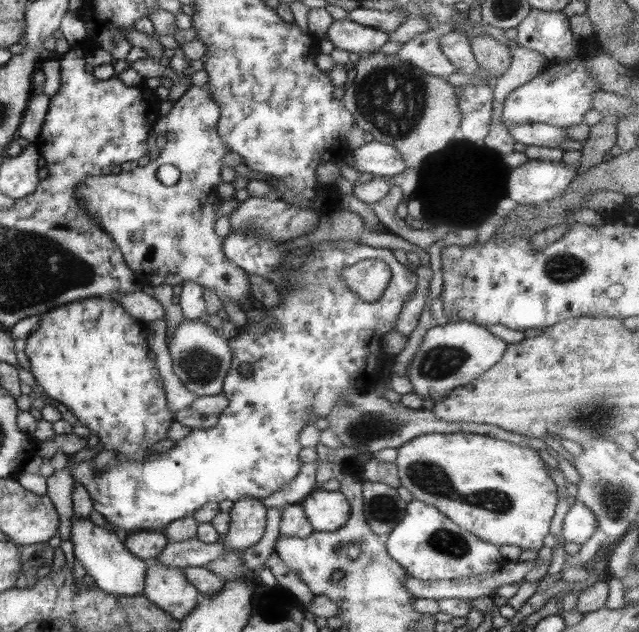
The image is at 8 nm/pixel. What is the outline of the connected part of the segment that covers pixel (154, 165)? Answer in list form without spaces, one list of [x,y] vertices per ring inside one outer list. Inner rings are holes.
[[[191,85],[191,87],[173,104],[166,116],[161,116],[153,127],[154,135],[166,134],[168,143],[160,156],[146,166],[138,166],[131,172],[88,177],[76,187],[74,194],[87,213],[97,220],[100,228],[106,231],[122,252],[125,263],[137,276],[139,283],[149,285],[182,284],[194,281],[200,286],[209,288],[218,295],[222,302],[233,301],[243,307],[257,304],[251,292],[247,272],[224,256],[222,244],[224,239],[214,232],[214,222],[218,219],[214,213],[223,202],[219,194],[221,178],[221,161],[230,153],[226,142],[218,136],[218,120],[221,116],[218,101],[213,99],[209,86]],[[161,164],[172,164],[180,171],[180,180],[174,186],[164,186],[157,178]]]

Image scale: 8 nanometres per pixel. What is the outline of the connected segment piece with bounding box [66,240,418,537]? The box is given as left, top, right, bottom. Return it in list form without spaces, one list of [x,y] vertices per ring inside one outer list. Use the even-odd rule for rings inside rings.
[[[346,240],[346,241],[328,241],[327,243],[320,243],[319,246],[316,246],[316,250],[314,250],[314,252],[310,252],[309,254],[306,254],[305,256],[301,257],[298,261],[299,261],[299,267],[298,268],[292,268],[292,269],[297,269],[297,273],[295,274],[295,277],[292,277],[289,280],[289,285],[284,289],[280,289],[279,293],[281,294],[281,301],[280,304],[277,307],[271,307],[271,308],[266,308],[267,312],[269,312],[269,315],[263,320],[260,321],[257,324],[253,324],[251,323],[250,320],[248,320],[247,325],[244,328],[240,328],[240,332],[232,338],[228,339],[228,344],[230,347],[230,350],[232,351],[232,358],[231,358],[231,363],[230,363],[230,368],[228,369],[228,372],[226,373],[226,376],[224,377],[224,384],[223,384],[223,390],[222,393],[224,395],[227,396],[227,399],[229,400],[228,406],[219,414],[218,417],[218,422],[210,429],[197,429],[197,428],[192,428],[191,433],[189,433],[186,437],[184,437],[184,439],[180,439],[180,441],[177,442],[177,444],[174,445],[174,448],[172,448],[172,450],[168,450],[167,452],[152,452],[151,454],[149,454],[145,460],[125,460],[124,462],[117,462],[116,465],[108,465],[104,468],[104,471],[102,471],[102,473],[98,473],[98,475],[96,474],[96,471],[94,471],[94,469],[92,469],[92,466],[94,466],[94,459],[89,460],[89,461],[80,461],[80,462],[73,462],[73,460],[71,460],[71,455],[68,455],[68,461],[67,461],[67,465],[66,467],[68,467],[71,470],[71,475],[73,476],[73,479],[76,481],[78,481],[79,483],[82,483],[83,486],[85,486],[87,488],[87,491],[90,493],[91,499],[93,500],[93,507],[94,510],[96,510],[96,512],[99,512],[100,514],[102,514],[102,516],[106,517],[107,523],[111,526],[110,530],[112,530],[112,532],[116,532],[117,530],[124,530],[124,534],[126,534],[126,537],[129,534],[132,533],[137,533],[137,532],[144,532],[144,531],[158,531],[158,532],[163,532],[164,528],[166,528],[166,526],[168,524],[170,524],[170,522],[174,522],[174,520],[178,520],[178,518],[186,518],[188,516],[192,516],[193,512],[195,510],[198,510],[198,508],[200,508],[201,506],[204,506],[204,504],[206,504],[207,502],[220,502],[221,500],[232,500],[234,503],[237,500],[240,500],[241,498],[244,497],[254,497],[257,499],[265,499],[267,496],[270,496],[272,493],[275,493],[276,491],[279,491],[280,489],[283,489],[288,483],[291,482],[291,480],[297,476],[297,474],[300,472],[301,466],[303,465],[303,462],[300,460],[300,451],[303,449],[303,446],[299,443],[298,437],[299,434],[301,433],[301,430],[308,424],[310,423],[310,416],[312,416],[312,414],[316,414],[316,416],[328,416],[328,414],[330,414],[330,411],[332,410],[332,408],[334,408],[335,406],[337,406],[337,404],[339,402],[341,402],[342,400],[342,393],[344,393],[344,391],[350,391],[350,389],[358,389],[358,391],[360,390],[367,390],[367,388],[372,388],[374,389],[375,386],[377,385],[377,383],[379,383],[379,380],[381,378],[383,378],[383,374],[382,374],[382,370],[388,365],[388,358],[387,355],[384,353],[384,350],[382,349],[382,338],[384,337],[384,335],[387,332],[390,332],[393,330],[393,328],[395,328],[395,324],[396,321],[398,320],[398,315],[400,314],[400,311],[402,310],[402,307],[406,304],[406,302],[408,302],[409,296],[413,297],[415,295],[416,292],[416,287],[417,287],[417,276],[416,273],[413,273],[412,271],[410,271],[410,269],[408,269],[408,267],[406,267],[405,265],[402,265],[400,262],[398,262],[398,260],[396,260],[395,256],[394,256],[394,252],[392,252],[393,250],[388,250],[388,248],[372,248],[372,246],[366,246],[366,244],[362,244],[362,242],[358,242],[357,240]],[[362,260],[380,260],[380,261],[384,261],[391,270],[391,277],[390,277],[390,282],[388,283],[388,286],[385,288],[385,291],[383,292],[383,295],[380,297],[380,300],[377,301],[365,301],[362,300],[358,294],[356,294],[344,281],[343,278],[341,277],[341,272],[344,269],[348,269],[348,268],[354,268],[357,264],[360,264],[360,262]],[[243,364],[249,364],[250,366],[252,366],[252,372],[251,373],[246,373],[246,375],[244,375],[244,373],[242,373],[240,371],[240,366],[242,366]]]

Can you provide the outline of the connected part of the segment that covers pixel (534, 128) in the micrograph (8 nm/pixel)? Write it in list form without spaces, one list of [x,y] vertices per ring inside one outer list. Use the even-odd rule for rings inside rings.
[[[515,124],[514,126],[508,127],[510,136],[514,138],[516,143],[522,143],[527,147],[530,146],[541,146],[554,149],[560,149],[562,152],[566,152],[562,149],[562,145],[568,140],[568,128],[562,128],[550,124]]]

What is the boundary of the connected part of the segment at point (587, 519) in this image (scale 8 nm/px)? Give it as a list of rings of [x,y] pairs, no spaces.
[[[575,502],[564,518],[562,536],[566,542],[583,546],[594,536],[599,522],[596,515],[584,504]]]

